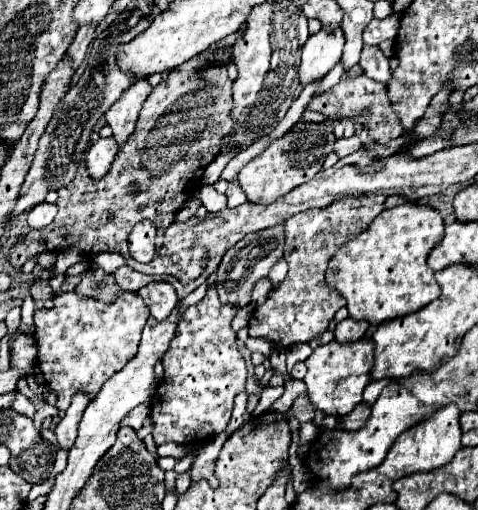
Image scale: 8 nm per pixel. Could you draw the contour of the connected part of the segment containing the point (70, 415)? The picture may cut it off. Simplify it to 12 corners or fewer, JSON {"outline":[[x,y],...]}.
{"outline":[[74,395],[66,415],[56,425],[62,449],[76,441],[84,409],[92,399]]}

